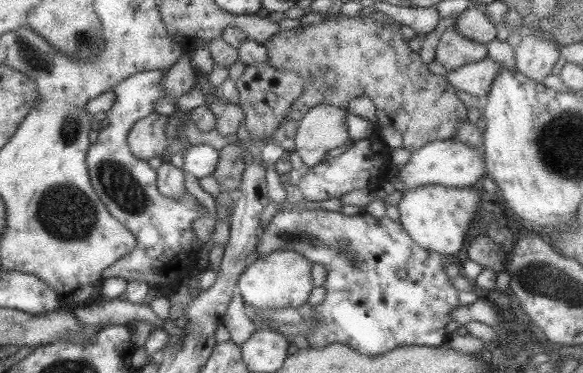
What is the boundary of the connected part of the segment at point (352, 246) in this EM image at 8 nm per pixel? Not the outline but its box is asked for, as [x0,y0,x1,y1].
[254,209,459,355]

